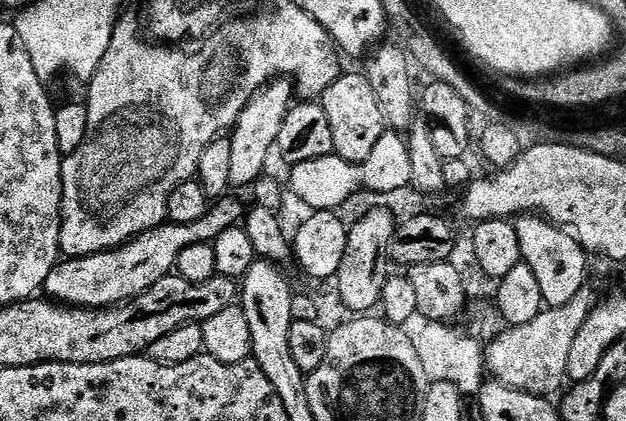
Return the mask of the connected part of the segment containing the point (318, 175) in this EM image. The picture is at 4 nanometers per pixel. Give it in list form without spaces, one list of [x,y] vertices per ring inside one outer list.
[[[391,129],[385,130],[384,136],[380,138],[378,141],[378,145],[374,145],[374,153],[370,153],[370,157],[366,157],[366,161],[364,163],[351,163],[350,161],[346,161],[340,155],[335,153],[327,155],[326,157],[314,157],[314,161],[302,161],[301,163],[293,163],[291,164],[290,171],[292,171],[292,187],[290,183],[290,191],[295,198],[301,199],[302,201],[306,201],[307,205],[313,207],[314,211],[336,211],[340,209],[340,206],[343,205],[347,199],[352,199],[356,194],[359,193],[360,190],[365,187],[368,191],[377,191],[380,195],[388,195],[391,191],[400,191],[405,186],[406,188],[411,184],[412,181],[412,173],[410,171],[410,149],[408,148],[407,138],[403,134],[397,133]]]

